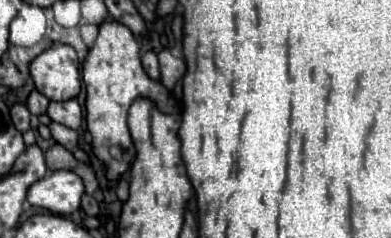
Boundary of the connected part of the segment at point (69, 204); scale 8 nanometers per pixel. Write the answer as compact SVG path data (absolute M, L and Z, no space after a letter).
M51 171L27 191L27 201L57 215L71 215L79 209L83 183L73 171Z

